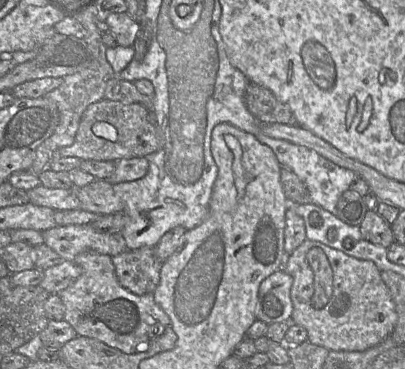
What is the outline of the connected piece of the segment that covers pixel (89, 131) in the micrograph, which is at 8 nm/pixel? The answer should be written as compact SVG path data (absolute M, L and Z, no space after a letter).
M103 98L86 108L73 144L54 151L51 160L76 157L82 161L117 162L122 159L146 157L158 148L158 130L148 120L148 108L140 103L122 103Z

